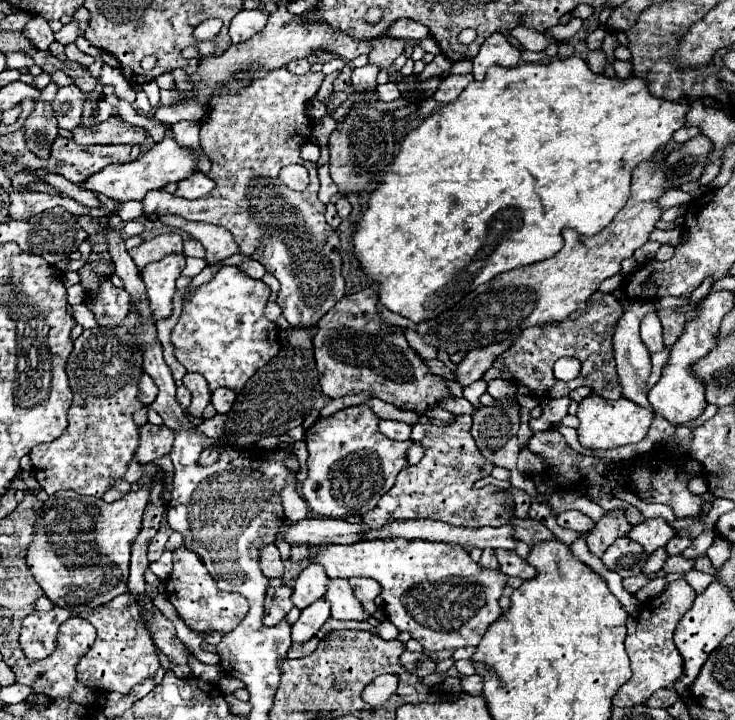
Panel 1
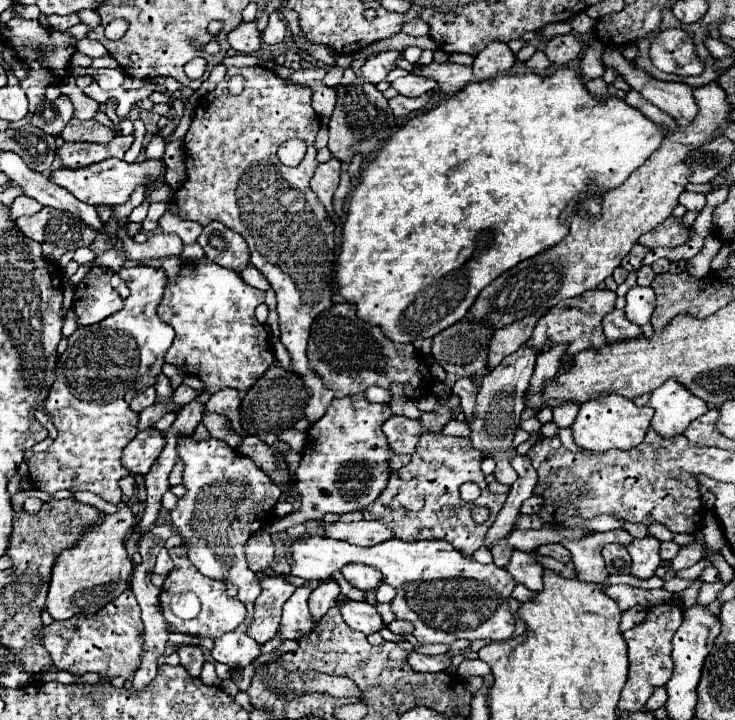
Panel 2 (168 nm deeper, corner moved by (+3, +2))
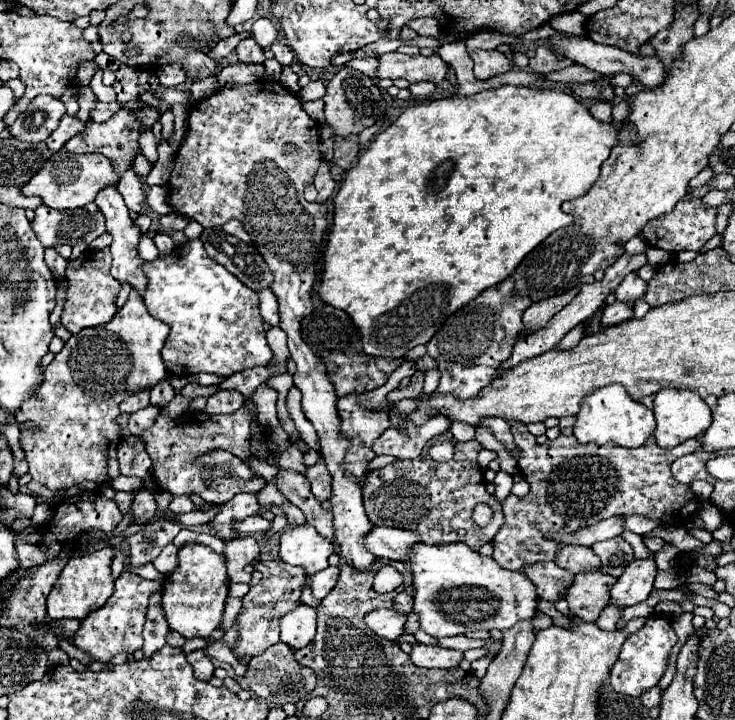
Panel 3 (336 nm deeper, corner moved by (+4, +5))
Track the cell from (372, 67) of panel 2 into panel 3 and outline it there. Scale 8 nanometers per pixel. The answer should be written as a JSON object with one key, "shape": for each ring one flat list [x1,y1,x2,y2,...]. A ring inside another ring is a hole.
{"shape":[[394,51,378,57,376,75,380,79,404,77,410,83,416,83,416,81,440,83,446,77,446,71,448,71,448,65,436,53,430,57,424,57,424,55,402,55]]}

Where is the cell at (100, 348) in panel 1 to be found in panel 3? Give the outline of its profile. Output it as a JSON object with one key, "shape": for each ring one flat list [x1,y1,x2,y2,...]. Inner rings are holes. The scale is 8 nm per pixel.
{"shape":[[132,291,128,301,118,309,110,323,70,335,64,349,46,367,40,391,36,391,32,399,24,401,24,407,20,407,20,415,16,415,18,423,30,421,32,427,40,427,40,433,34,437,32,429,20,435,20,445,26,453,26,461,30,465,28,473,32,475,32,481,42,483,50,491,60,491,68,489,70,485,80,485,84,481,94,481,96,485,110,483,120,475,116,461,116,451,122,441,122,429,118,425,118,405,128,395,142,389,152,389,160,379,166,377,168,371,164,367,160,351,168,339,168,333,168,325,154,319,144,307,138,291]]}

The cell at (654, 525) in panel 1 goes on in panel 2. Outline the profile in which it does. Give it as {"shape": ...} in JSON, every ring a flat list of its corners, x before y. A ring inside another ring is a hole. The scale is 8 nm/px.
{"shape":[[647,536,647,538,637,538,633,540,627,550,633,558,633,564,631,564,631,574,635,578,641,578,641,580,647,580,651,576,655,576,655,570,657,566,661,564,661,558,659,558,659,540,653,538,653,536]]}

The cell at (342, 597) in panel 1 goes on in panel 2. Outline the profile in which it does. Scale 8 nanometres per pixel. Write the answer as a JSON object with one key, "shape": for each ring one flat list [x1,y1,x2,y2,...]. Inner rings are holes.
{"shape":[[347,600,347,602,341,604,341,614,343,614,343,620,347,622,347,626,351,626,353,630,363,632,365,636,385,628,385,622,379,616,377,608,367,604,367,602]]}

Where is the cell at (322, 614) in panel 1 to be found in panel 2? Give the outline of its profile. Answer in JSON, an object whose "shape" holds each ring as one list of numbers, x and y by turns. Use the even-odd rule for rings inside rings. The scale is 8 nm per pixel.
{"shape":[[325,580,321,582,309,596,309,610,315,620,319,620,339,598,341,590,335,580]]}

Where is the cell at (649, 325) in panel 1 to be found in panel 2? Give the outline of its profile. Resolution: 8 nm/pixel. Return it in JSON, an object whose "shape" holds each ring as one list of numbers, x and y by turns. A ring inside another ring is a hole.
{"shape":[[643,286,629,288,625,302,627,302,625,314,633,324,643,326,651,320,651,314,655,308,655,292,651,288,643,288]]}

